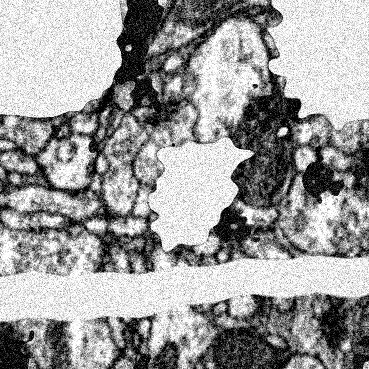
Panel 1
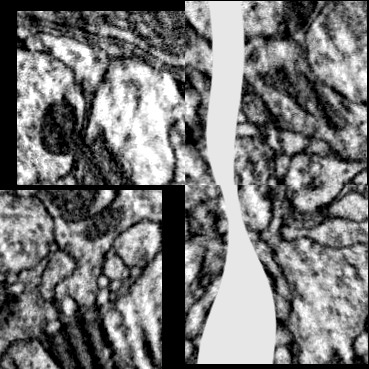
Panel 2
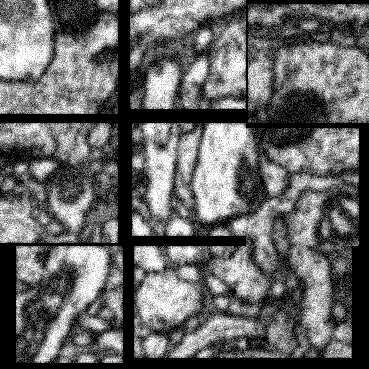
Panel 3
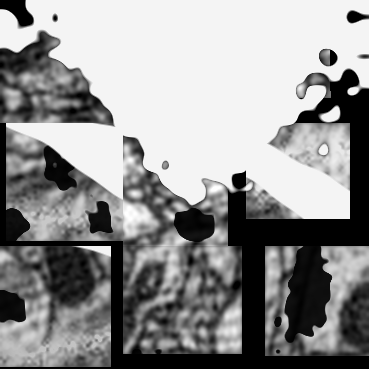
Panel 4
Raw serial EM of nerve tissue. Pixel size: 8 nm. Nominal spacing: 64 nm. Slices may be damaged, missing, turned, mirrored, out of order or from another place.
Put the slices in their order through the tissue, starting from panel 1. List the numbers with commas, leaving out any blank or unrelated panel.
1, 2, 4, 3

